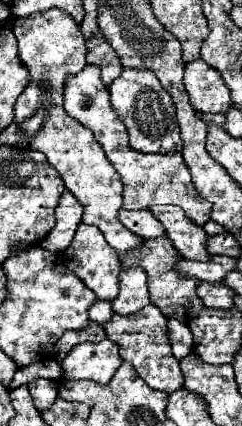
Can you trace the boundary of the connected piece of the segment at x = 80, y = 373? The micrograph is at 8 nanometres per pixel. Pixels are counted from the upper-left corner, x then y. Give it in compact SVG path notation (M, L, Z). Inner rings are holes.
M112 340L98 344L82 342L74 346L62 360L62 382L64 380L92 380L96 384L108 384L122 360Z

